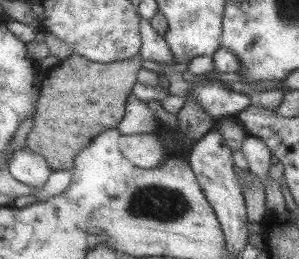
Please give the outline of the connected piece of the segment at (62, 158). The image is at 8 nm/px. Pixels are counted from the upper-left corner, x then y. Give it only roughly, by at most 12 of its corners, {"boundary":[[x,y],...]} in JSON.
{"boundary":[[139,54],[43,72],[24,147],[71,170],[116,126]]}

